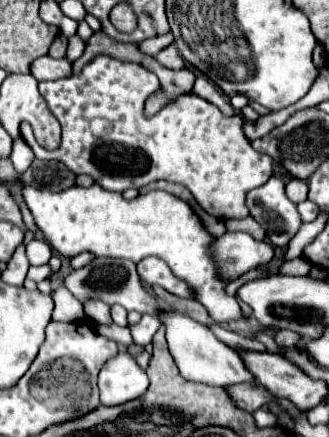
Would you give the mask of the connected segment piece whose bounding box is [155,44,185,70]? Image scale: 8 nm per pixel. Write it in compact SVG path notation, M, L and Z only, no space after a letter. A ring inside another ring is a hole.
M175 44L167 46L165 50L161 50L155 58L157 58L163 66L167 66L167 68L177 68L177 70L179 70L179 68L185 68L185 60L179 56Z

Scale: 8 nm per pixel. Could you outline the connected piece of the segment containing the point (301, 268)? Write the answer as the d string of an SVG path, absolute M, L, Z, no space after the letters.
M295 258L289 260L281 266L281 274L289 274L289 276L305 276L311 270L311 262L307 262L307 258Z

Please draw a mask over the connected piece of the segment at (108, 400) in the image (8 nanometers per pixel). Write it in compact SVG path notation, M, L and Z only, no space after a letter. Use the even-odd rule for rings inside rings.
M119 352L111 362L105 362L99 372L101 404L117 406L139 398L149 386L147 374L137 366L135 358L127 352Z

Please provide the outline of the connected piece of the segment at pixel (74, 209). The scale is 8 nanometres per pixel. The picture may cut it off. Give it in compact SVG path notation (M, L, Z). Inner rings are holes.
M99 184L89 188L73 186L63 192L23 186L23 196L45 240L61 256L71 258L81 252L91 252L95 256L127 258L135 264L147 256L157 256L193 290L193 298L207 308L215 322L243 318L237 298L225 292L229 280L223 276L217 258L211 254L215 236L205 230L201 218L185 200L161 190L151 190L133 200L125 200L123 194L103 190Z

